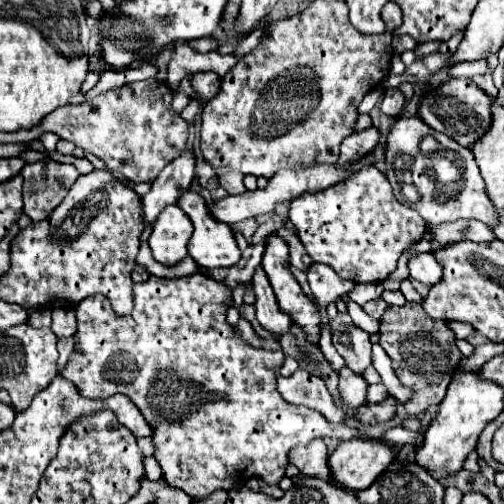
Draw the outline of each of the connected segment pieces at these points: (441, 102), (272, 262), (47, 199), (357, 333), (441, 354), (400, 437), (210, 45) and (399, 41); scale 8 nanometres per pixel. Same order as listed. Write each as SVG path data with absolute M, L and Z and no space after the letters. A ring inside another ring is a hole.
M450 79L450 81L446 81L446 85L440 85L438 89L434 89L434 93L424 95L418 115L434 131L450 133L448 137L452 137L462 147L472 147L490 131L492 105L494 105L494 97L490 97L482 89L478 89L472 83L472 79Z
M270 235L266 239L262 267L276 293L278 305L284 313L290 315L294 323L302 325L306 333L312 337L312 341L316 343L320 333L320 315L316 305L302 293L298 281L290 273L288 259L290 259L288 243L278 235Z
M52 159L26 165L24 175L24 213L34 221L44 221L66 197L72 183L78 179L74 165L64 165Z
M340 325L332 335L332 345L344 357L346 367L354 373L364 375L366 367L372 365L372 343L366 331Z
M406 303L394 311L396 313L388 315L388 319L382 319L384 323L380 323L380 345L392 359L404 387L412 389L414 395L404 403L404 409L416 417L444 399L452 375L462 361L462 353L456 347L456 337L448 323L426 317L420 303Z
M390 427L382 433L382 439L392 443L392 445L404 445L404 443L416 443L420 445L422 443L422 437L416 435L416 431L408 431L408 429L402 429L402 427Z
M204 37L204 39L194 39L194 41L188 41L188 45L194 49L194 51L212 51L212 49L218 49L218 39L214 37Z
M409 35L394 36L392 40L392 48L396 52L402 52L406 50L413 50L417 43Z

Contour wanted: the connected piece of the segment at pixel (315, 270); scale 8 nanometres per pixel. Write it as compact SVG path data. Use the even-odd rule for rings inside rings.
M312 263L308 269L308 283L314 295L314 301L318 307L328 307L330 303L336 303L338 297L343 293L350 293L356 285L352 281L340 279L334 269L322 265L322 263Z

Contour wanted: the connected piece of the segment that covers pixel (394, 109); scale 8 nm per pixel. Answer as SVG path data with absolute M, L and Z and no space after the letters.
M386 89L386 95L384 95L384 99L382 99L380 109L382 109L382 113L386 113L386 115L398 117L400 111L402 111L402 107L404 107L404 101L406 101L406 99L404 99L404 95L402 95L400 89Z

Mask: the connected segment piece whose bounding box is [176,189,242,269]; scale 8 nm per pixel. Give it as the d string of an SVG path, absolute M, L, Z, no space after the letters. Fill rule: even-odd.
M182 189L180 195L178 195L178 207L186 211L186 215L190 217L190 221L194 223L194 233L190 237L190 243L188 243L188 253L190 257L206 267L206 269L214 269L214 267L232 267L238 263L238 259L242 257L242 251L238 249L238 243L236 243L236 237L234 237L234 231L230 225L222 223L222 221L216 221L212 217L212 213L208 211L208 205L204 201L204 197L194 191L194 189Z

